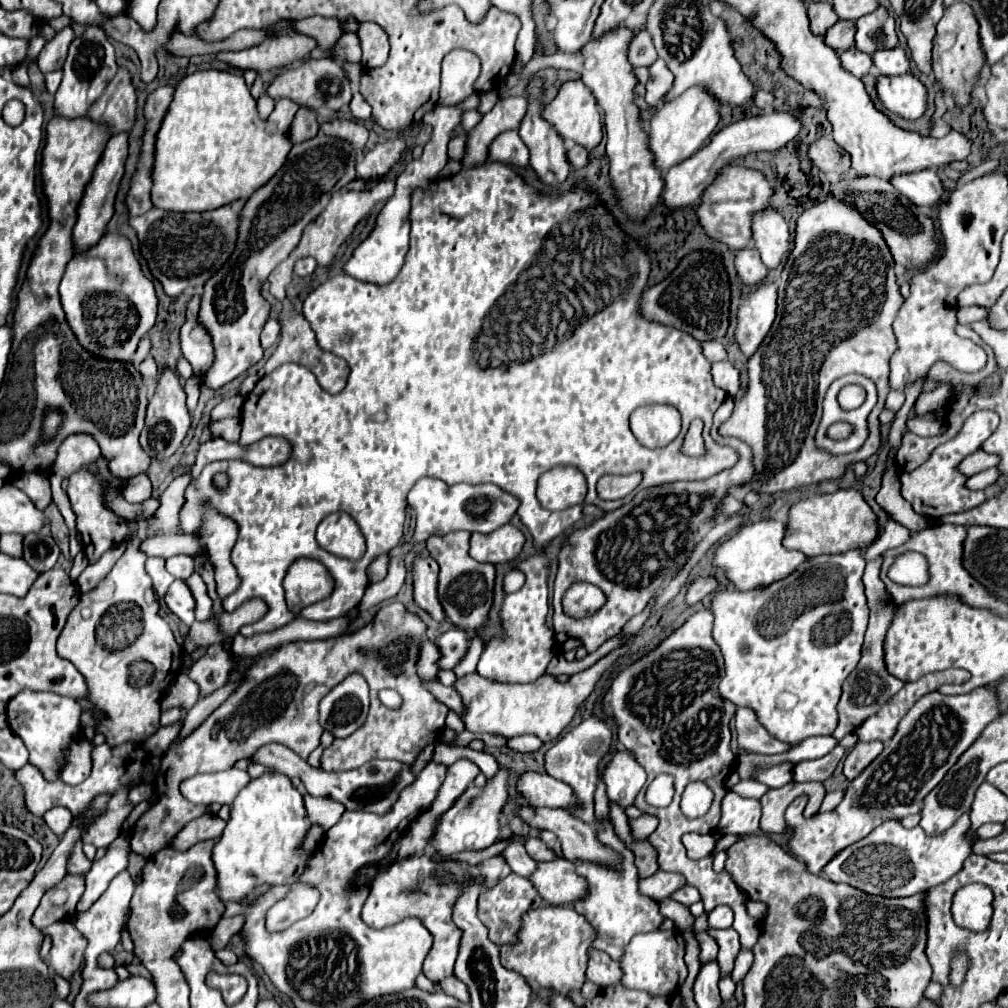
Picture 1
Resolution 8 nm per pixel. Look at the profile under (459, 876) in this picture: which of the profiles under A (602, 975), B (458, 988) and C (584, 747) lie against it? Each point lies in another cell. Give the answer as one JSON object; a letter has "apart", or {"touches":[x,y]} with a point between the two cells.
{"A":"apart","B":{"touches":[445,977]},"C":"apart"}

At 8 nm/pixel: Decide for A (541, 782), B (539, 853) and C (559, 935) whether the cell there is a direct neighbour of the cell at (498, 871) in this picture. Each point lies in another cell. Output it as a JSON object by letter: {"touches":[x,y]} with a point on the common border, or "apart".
{"A":"apart","B":"apart","C":"apart"}

